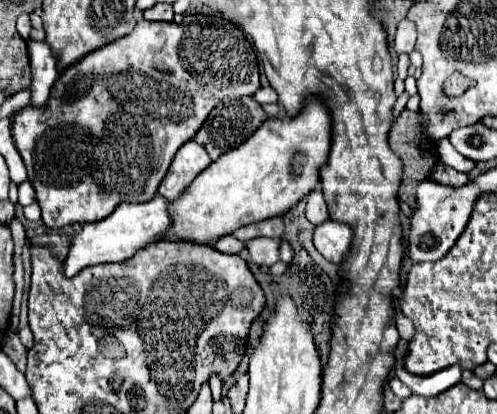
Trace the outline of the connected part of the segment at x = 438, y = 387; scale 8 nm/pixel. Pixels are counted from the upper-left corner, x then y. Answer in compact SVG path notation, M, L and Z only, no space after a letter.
M405 356L395 362L395 376L403 384L407 384L413 390L413 394L435 396L435 394L441 394L447 388L451 388L455 382L461 382L461 368L459 366L449 366L445 370L433 372L429 376L417 376L417 374L409 374L405 370L403 362L405 362Z

